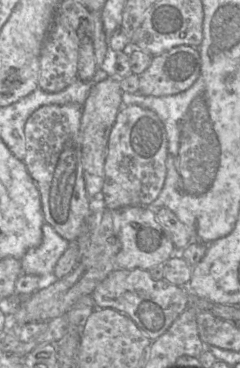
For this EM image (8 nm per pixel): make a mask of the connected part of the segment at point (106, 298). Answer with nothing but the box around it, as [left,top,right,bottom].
[93,269,189,341]

